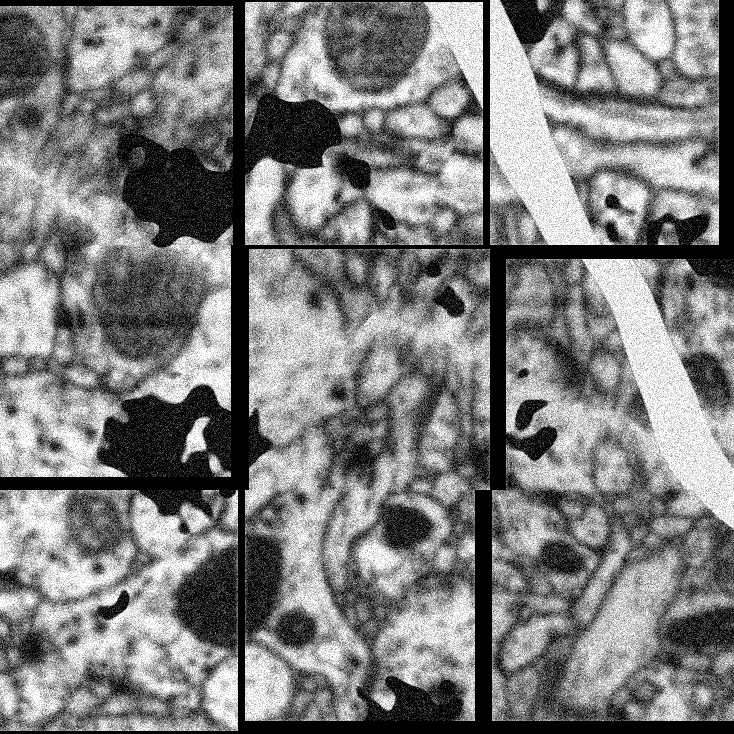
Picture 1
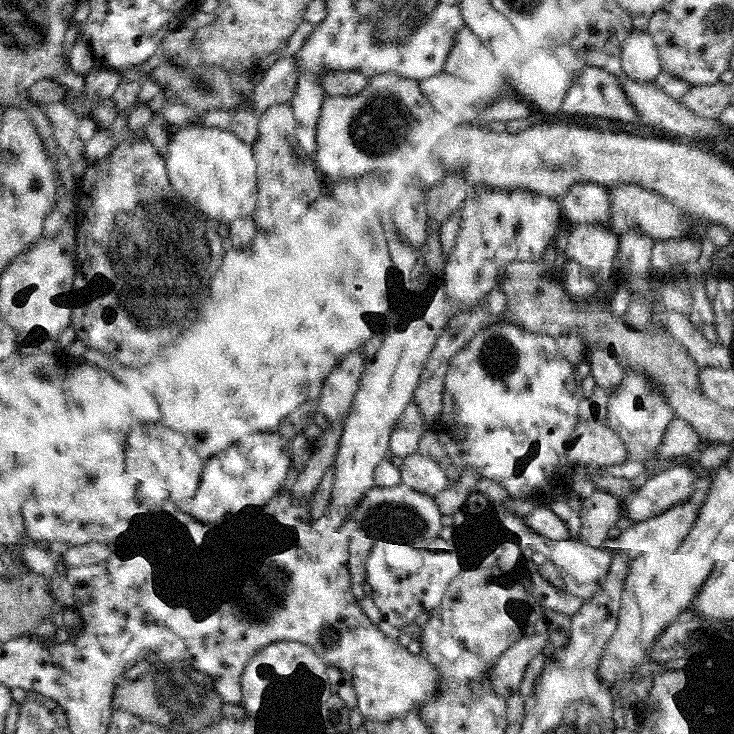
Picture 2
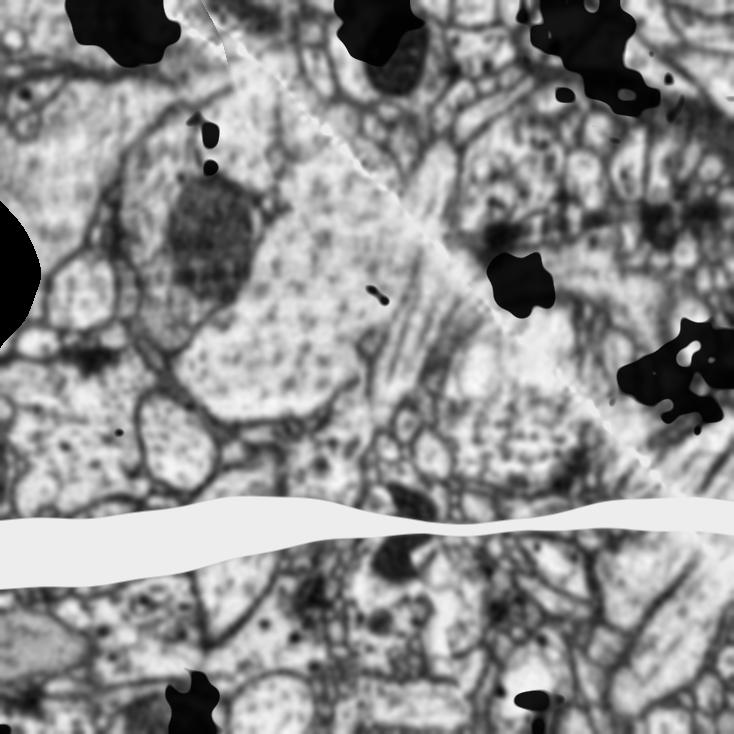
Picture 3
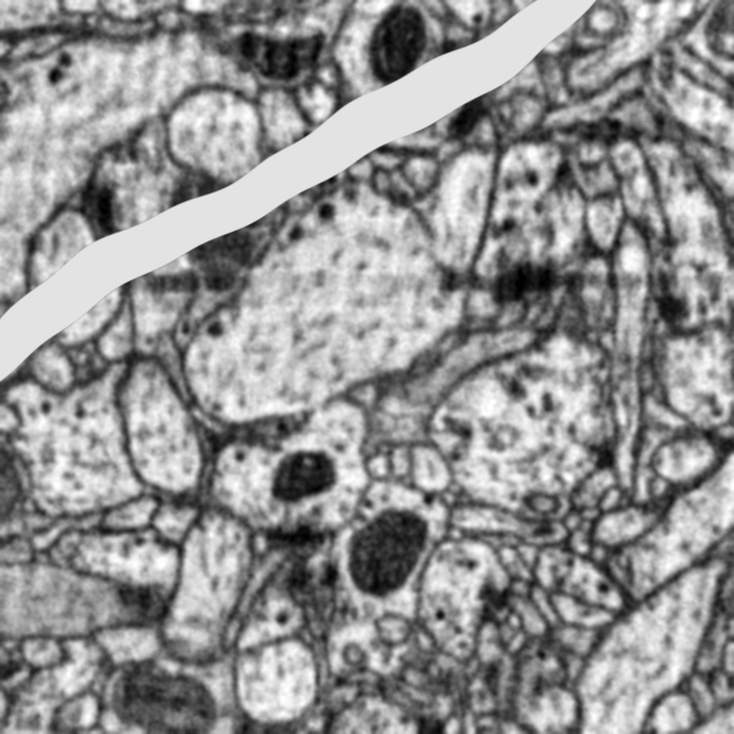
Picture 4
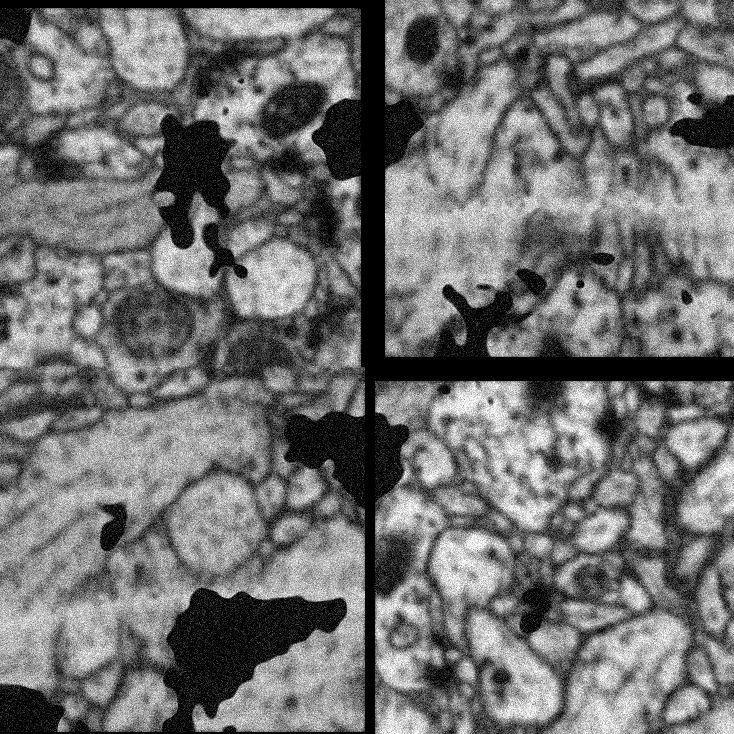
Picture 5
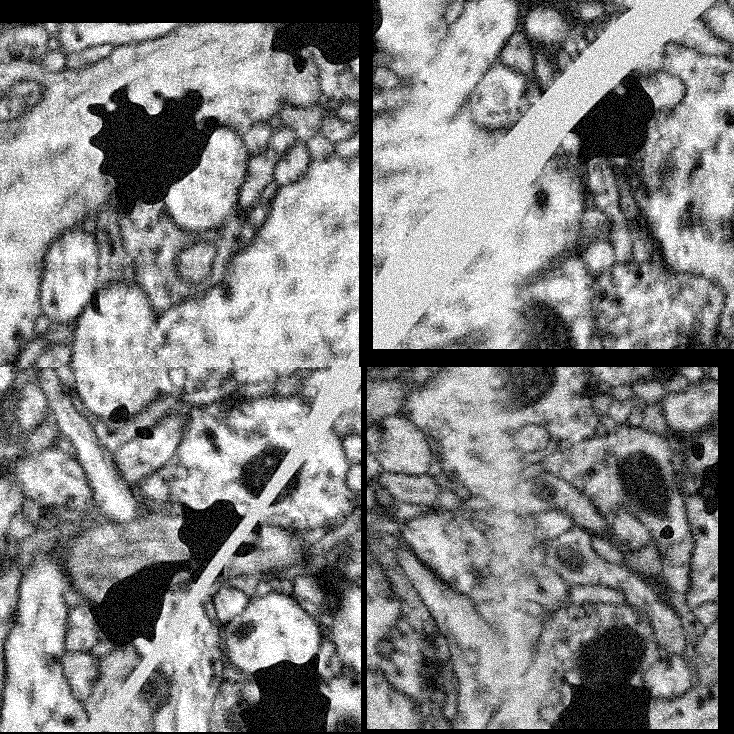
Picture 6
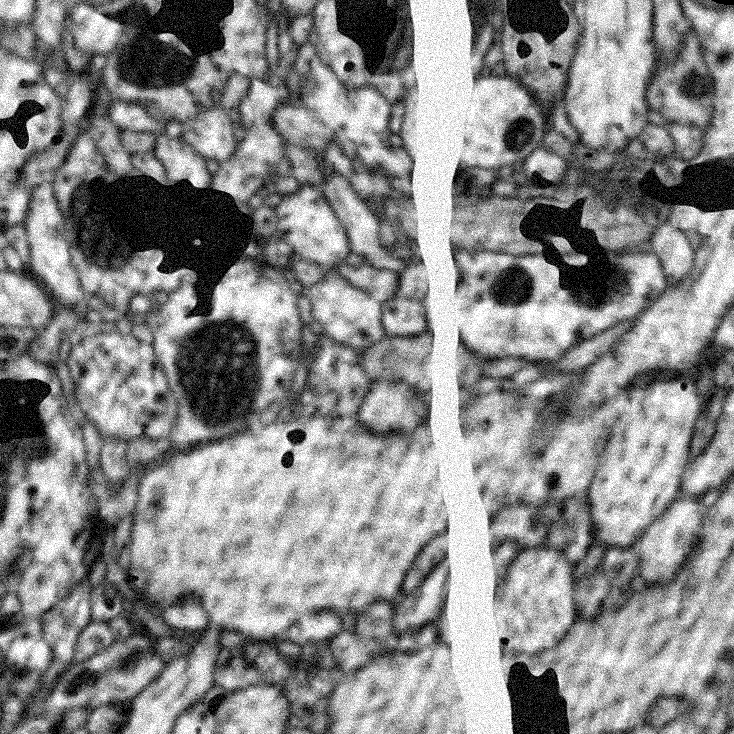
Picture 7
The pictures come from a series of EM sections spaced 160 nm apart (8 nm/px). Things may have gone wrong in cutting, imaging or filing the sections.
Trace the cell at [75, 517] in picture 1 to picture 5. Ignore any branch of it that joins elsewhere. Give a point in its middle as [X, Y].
[82, 76]

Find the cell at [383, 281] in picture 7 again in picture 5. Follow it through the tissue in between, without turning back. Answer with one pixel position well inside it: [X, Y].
[454, 500]

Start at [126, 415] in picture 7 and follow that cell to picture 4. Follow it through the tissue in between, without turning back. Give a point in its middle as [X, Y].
[698, 369]

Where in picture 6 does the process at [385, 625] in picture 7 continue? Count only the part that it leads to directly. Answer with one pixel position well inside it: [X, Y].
[298, 159]

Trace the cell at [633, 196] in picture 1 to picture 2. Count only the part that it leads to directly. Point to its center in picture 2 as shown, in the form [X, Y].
[585, 202]

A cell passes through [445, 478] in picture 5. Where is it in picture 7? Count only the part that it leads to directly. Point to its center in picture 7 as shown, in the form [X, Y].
[350, 317]

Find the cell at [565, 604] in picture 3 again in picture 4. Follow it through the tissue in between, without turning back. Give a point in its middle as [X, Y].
[573, 612]

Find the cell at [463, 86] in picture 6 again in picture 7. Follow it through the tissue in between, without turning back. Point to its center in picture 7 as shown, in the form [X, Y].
[182, 681]

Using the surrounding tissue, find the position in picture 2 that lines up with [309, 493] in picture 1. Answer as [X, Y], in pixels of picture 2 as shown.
[299, 500]

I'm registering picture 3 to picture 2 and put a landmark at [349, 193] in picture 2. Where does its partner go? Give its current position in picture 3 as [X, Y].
[358, 146]

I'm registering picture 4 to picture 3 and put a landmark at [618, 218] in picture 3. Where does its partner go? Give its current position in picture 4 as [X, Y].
[644, 293]

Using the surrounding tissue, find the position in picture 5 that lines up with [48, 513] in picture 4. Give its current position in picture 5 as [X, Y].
[42, 138]

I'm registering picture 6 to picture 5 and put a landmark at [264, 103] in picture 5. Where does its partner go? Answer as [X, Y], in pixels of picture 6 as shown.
[251, 466]

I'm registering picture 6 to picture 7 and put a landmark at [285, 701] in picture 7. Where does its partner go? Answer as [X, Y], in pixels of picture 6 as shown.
[387, 15]

